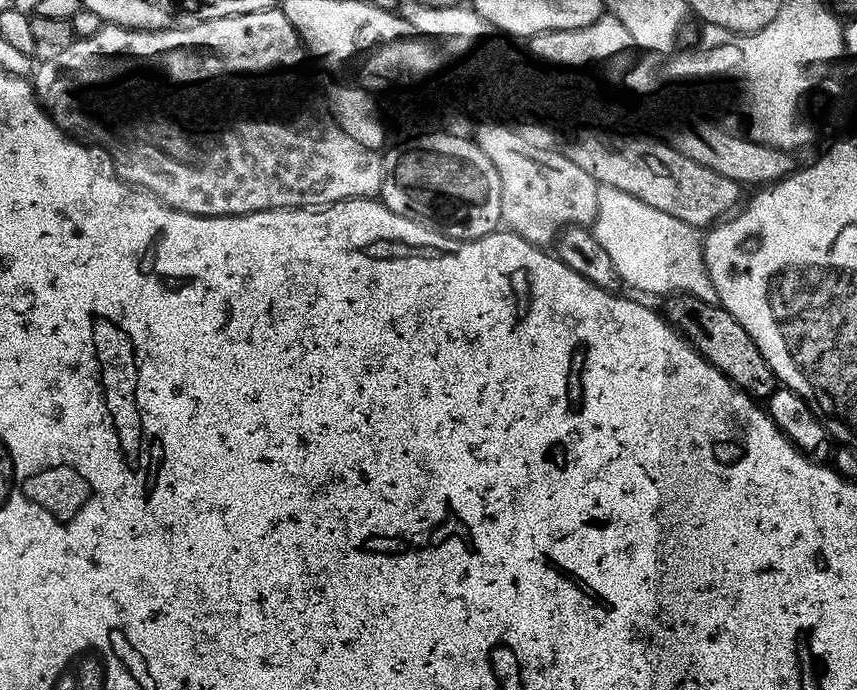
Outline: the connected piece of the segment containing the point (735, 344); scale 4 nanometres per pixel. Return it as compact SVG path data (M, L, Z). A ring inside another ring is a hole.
M672 294L663 301L663 315L669 324L687 340L689 346L710 366L714 366L734 386L741 388L747 396L766 398L778 386L774 370L762 358L754 338L742 330L742 326L719 303L707 304L687 294ZM665 303L665 304L664 304Z

